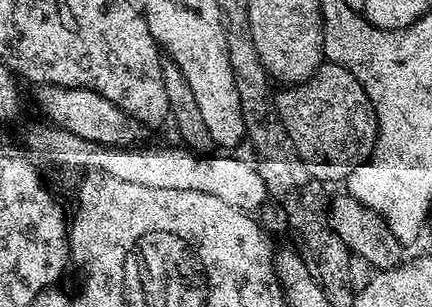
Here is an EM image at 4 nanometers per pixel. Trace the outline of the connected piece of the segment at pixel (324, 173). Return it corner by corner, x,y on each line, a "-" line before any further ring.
324,62
305,83
280,91
274,107
311,176
322,184
347,181
350,173
372,155
379,136
376,112
365,88
340,64

